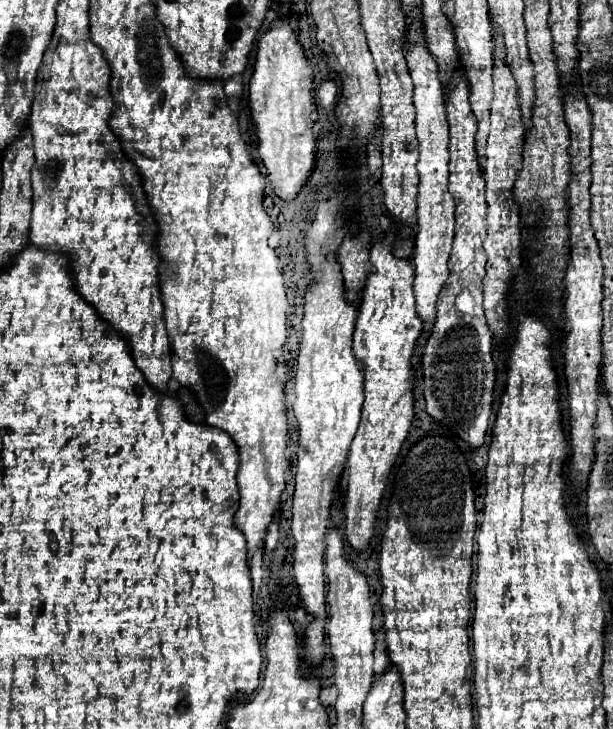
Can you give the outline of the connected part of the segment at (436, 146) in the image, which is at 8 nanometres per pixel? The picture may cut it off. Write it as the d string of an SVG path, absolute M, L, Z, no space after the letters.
M418 12L414 14L412 30L410 30L410 48L406 52L410 76L414 80L414 106L416 106L416 134L420 144L420 160L418 160L418 234L416 234L416 250L414 250L414 296L416 296L416 314L424 324L432 328L436 320L436 300L442 286L448 280L448 254L454 238L454 198L448 192L448 122L446 122L446 106L442 96L442 86L438 80L438 68L434 58L430 58L426 42L424 42L424 28Z

